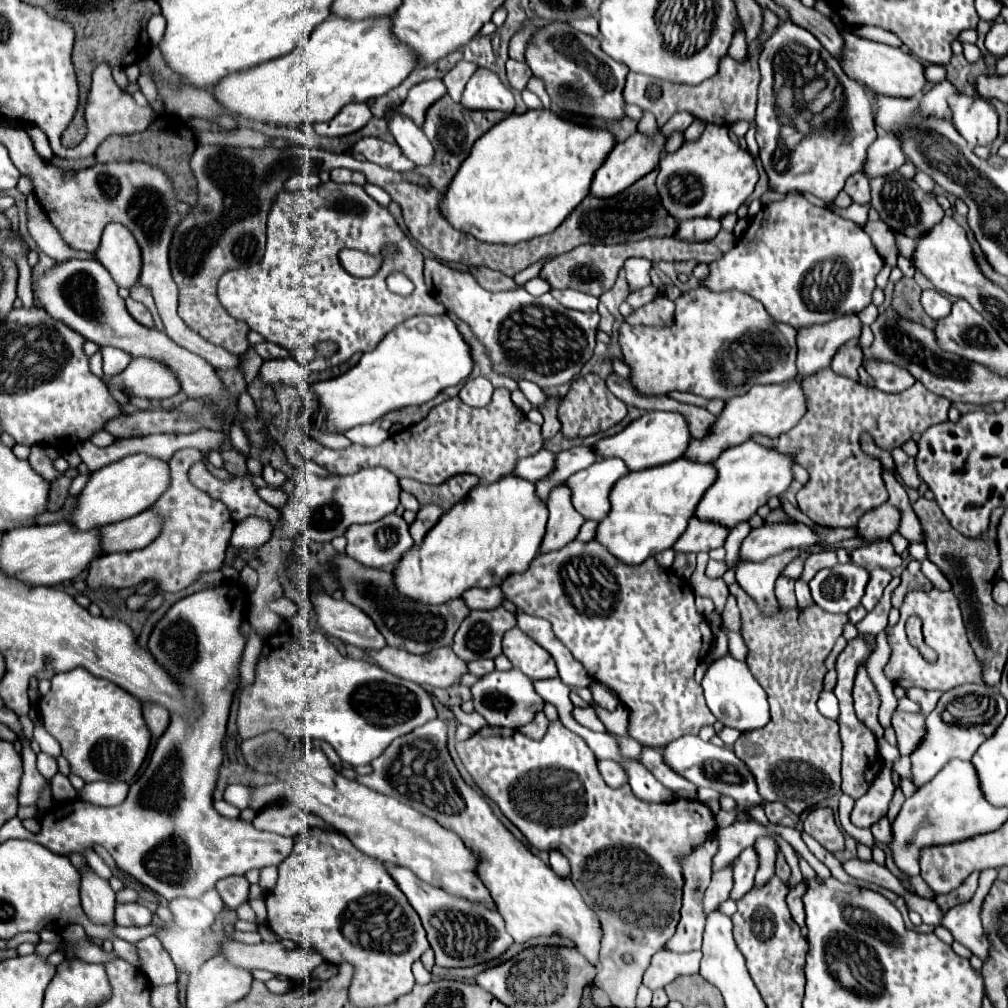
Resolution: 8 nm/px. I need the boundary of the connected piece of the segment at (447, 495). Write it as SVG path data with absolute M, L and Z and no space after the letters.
M460 474L440 486L424 486L422 482L408 480L408 478L402 478L400 486L402 486L402 490L416 496L420 506L436 504L446 512L448 508L452 508L454 502L460 502L472 490L472 486L476 486L478 482L480 482L480 478L476 478L472 474Z

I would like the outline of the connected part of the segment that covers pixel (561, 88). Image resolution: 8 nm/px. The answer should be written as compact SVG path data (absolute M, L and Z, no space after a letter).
M554 22L544 30L538 30L526 50L526 64L534 76L544 80L552 102L582 116L598 116L606 120L624 116L624 82L628 68L602 52L600 40L580 34L564 22Z

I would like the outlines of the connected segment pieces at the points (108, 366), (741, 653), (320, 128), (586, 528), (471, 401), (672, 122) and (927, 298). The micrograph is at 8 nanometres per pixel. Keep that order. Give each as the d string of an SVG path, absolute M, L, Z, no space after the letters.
M112 346L102 348L102 356L104 356L104 374L110 378L118 372L122 372L128 364L130 364L130 354L126 354L124 350L116 350Z
M726 630L726 634L728 634L728 638L730 638L730 654L732 654L736 660L744 662L744 660L746 660L746 654L748 654L748 648L746 648L744 640L740 638L740 634L730 634L728 630Z
M352 102L344 106L340 114L336 114L336 118L332 118L330 122L313 124L313 129L320 136L344 136L344 134L352 134L364 128L370 118L372 114L366 104Z
M586 520L586 522L584 522L584 526L580 528L578 538L580 538L580 540L584 540L584 542L588 542L588 540L596 538L596 528L598 528L598 522L594 522L594 520Z
M470 378L460 390L460 400L472 408L482 408L490 402L494 386L486 378Z
M678 112L678 114L674 114L674 116L668 120L668 124L662 128L662 132L664 132L666 136L670 136L674 130L686 130L692 120L694 120L692 114L688 114L688 112Z
M924 290L922 292L922 306L930 318L940 320L950 312L952 302L946 296L942 296L938 290Z

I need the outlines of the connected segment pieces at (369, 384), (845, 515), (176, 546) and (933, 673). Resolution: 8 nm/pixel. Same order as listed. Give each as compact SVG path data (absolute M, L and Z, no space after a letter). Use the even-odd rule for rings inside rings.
M448 314L412 316L388 332L352 370L312 388L326 414L326 430L340 434L356 424L372 424L386 412L426 404L444 388L464 382L472 370L470 346Z
M830 368L820 370L814 376L806 376L802 386L808 396L808 412L792 430L780 436L778 450L794 454L796 460L810 472L808 484L796 496L798 508L810 520L832 528L856 526L864 512L888 500L884 482L880 482L882 464L862 452L858 442L860 434L868 432L876 438L880 448L892 450L894 446L902 446L910 440L914 432L922 434L928 426L948 420L948 408L952 406L948 398L940 398L924 390L920 382L904 392L886 394L844 378Z
M194 448L178 450L170 458L172 484L168 492L164 492L152 506L152 510L164 518L160 536L142 550L114 552L96 558L88 568L88 588L130 588L140 582L154 580L156 586L164 592L180 592L194 584L202 574L220 570L228 540L234 530L234 520L222 502L198 490L188 480L188 470L200 460L202 452Z
M928 590L928 592L908 592L904 598L904 604L900 608L900 620L894 628L888 628L888 644L890 644L890 660L884 668L886 678L892 684L902 686L904 690L916 686L916 688L924 688L924 690L952 690L956 686L962 684L984 684L982 682L982 666L976 660L976 656L972 654L972 648L968 646L968 638L966 638L966 630L964 630L964 622L962 622L962 614L960 614L960 606L956 602L956 596L946 590ZM908 616L918 616L922 620L922 634L924 634L924 642L938 654L938 660L934 664L926 662L922 658L922 654L910 646L906 632L904 632L904 624L908 620Z

